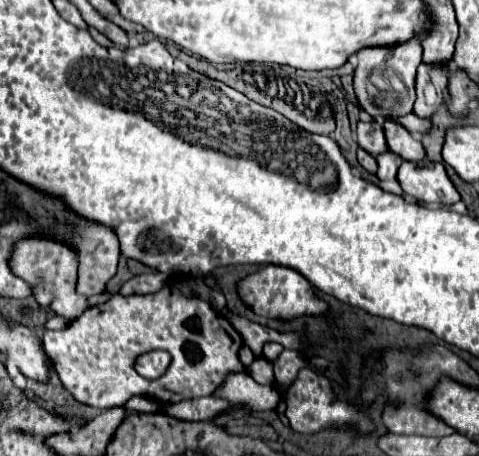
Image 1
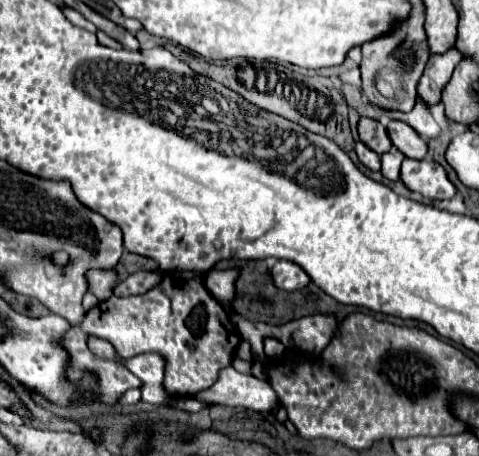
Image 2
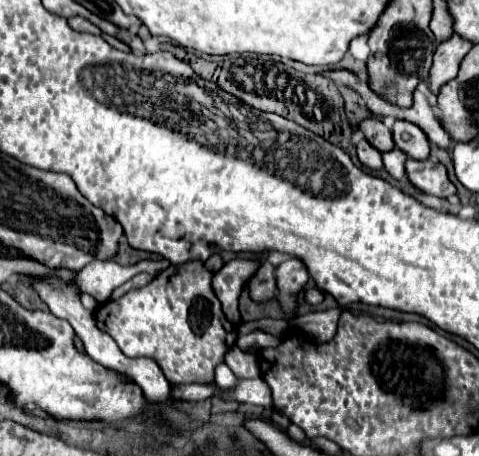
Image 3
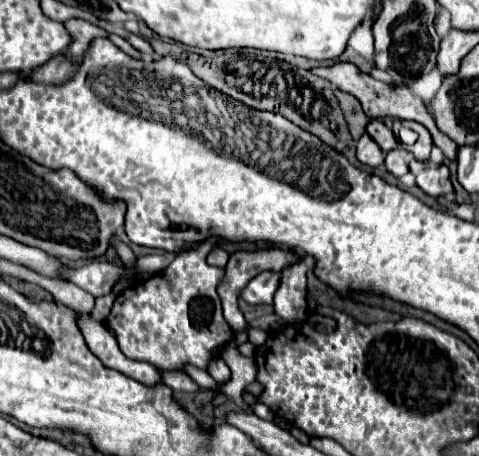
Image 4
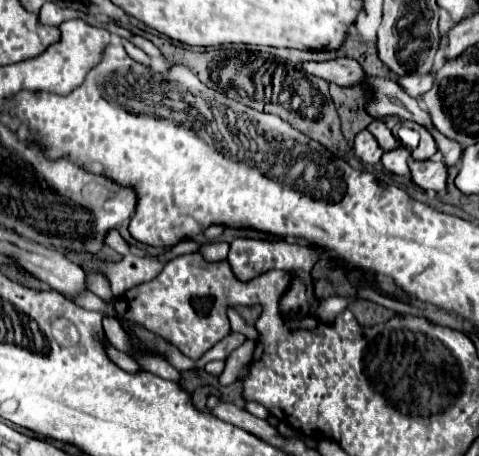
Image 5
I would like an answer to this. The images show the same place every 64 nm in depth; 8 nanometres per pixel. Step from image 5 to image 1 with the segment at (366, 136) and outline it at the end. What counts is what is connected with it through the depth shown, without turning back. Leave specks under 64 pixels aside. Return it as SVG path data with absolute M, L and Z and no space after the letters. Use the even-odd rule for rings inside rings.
M358 150L358 162L360 162L360 166L366 170L366 172L370 172L370 174L374 174L376 172L376 158L374 156L368 156L368 152L364 152L364 150Z

